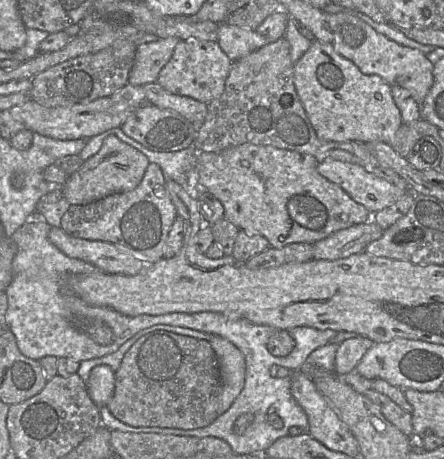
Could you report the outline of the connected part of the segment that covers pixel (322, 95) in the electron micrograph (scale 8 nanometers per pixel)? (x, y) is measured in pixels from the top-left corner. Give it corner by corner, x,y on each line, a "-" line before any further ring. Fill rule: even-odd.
315,40
294,64
294,85
306,114
322,141
389,143
402,125
401,111
391,92
391,86
378,75
365,75
349,59
338,54
332,45

